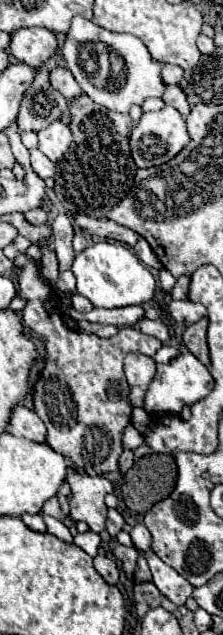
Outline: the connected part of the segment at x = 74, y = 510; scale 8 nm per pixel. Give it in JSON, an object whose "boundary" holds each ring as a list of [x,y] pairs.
{"boundary":[[[75,471],[67,475],[67,483],[71,487],[71,519],[85,521],[93,533],[105,531],[107,505],[103,503],[103,497],[113,493],[111,481]]]}

